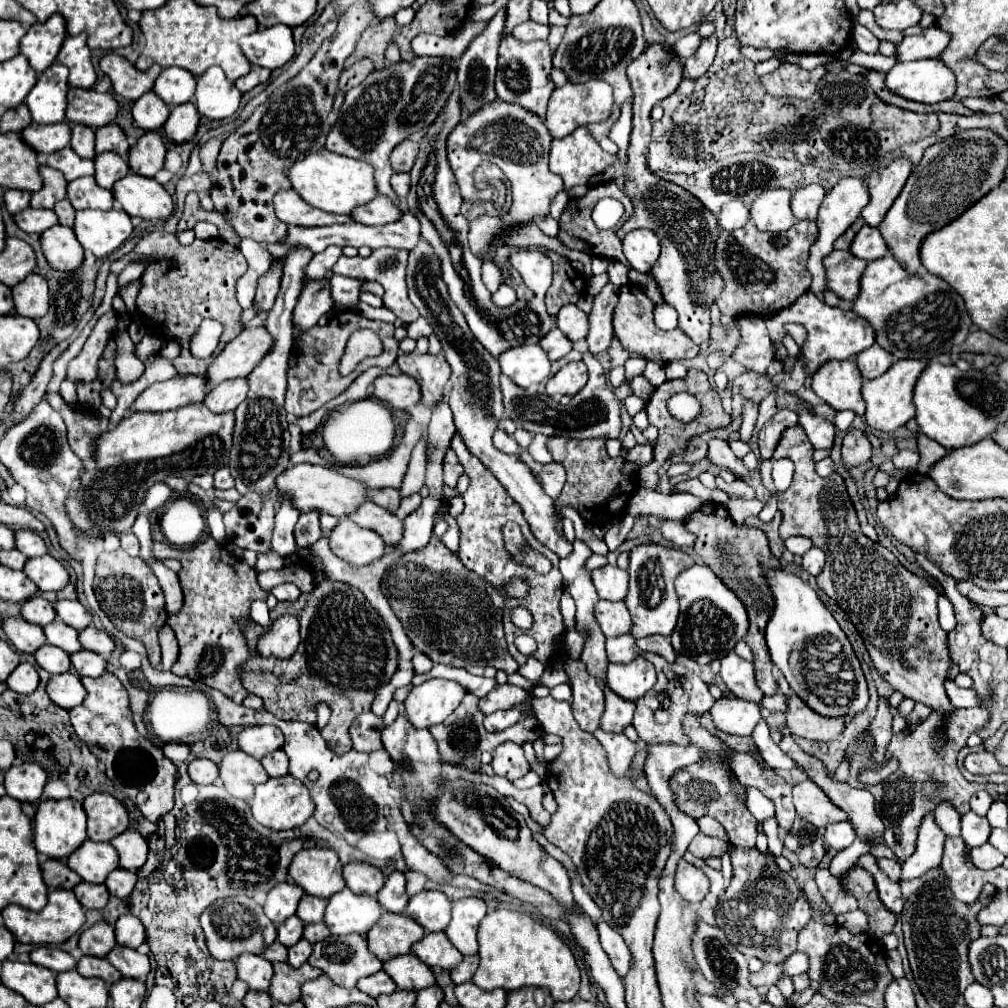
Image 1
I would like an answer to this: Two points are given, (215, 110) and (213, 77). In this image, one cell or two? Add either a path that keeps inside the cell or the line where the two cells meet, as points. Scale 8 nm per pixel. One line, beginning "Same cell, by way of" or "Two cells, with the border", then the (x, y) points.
Same cell, by way of (215, 95)

